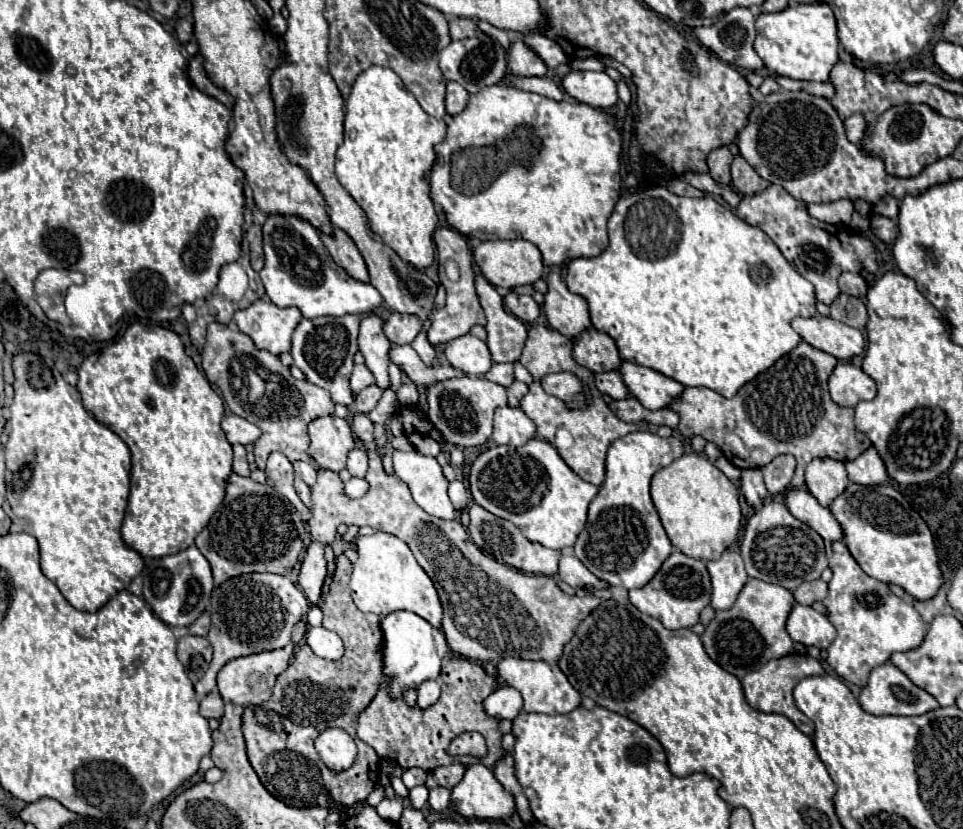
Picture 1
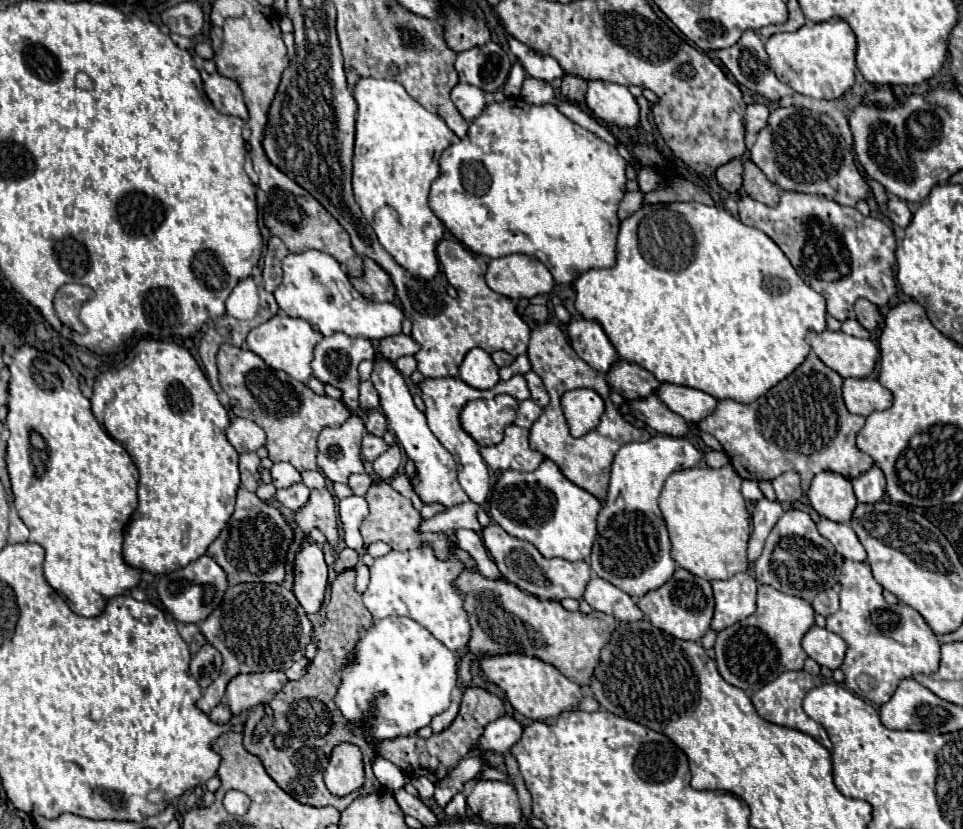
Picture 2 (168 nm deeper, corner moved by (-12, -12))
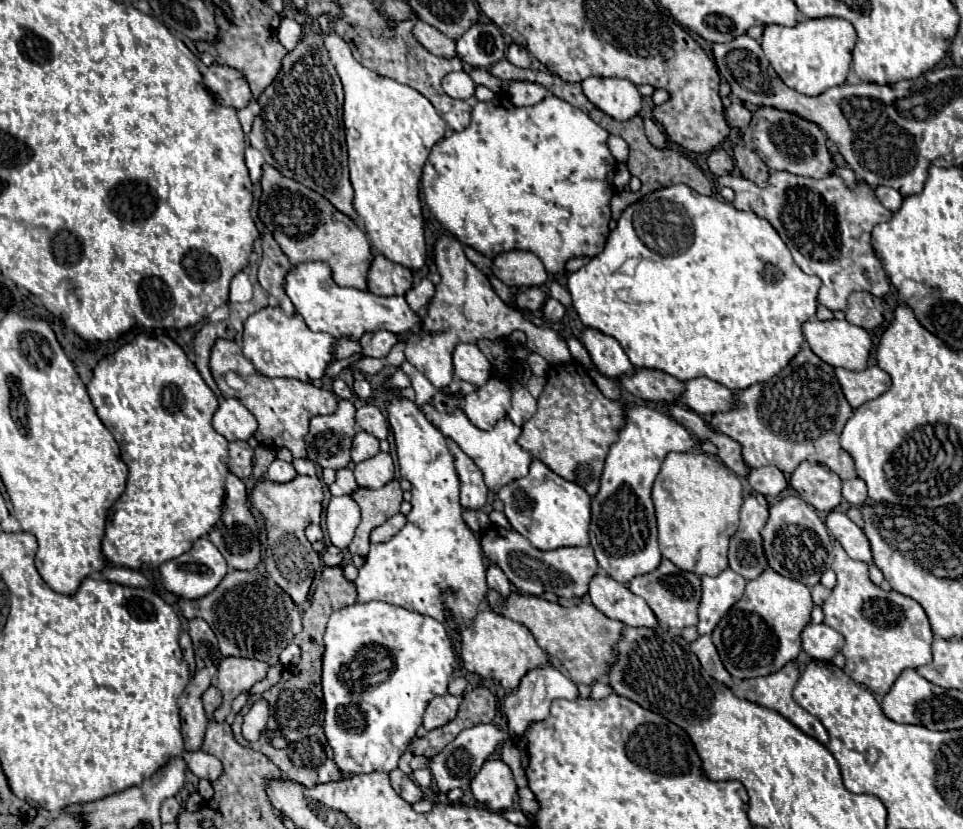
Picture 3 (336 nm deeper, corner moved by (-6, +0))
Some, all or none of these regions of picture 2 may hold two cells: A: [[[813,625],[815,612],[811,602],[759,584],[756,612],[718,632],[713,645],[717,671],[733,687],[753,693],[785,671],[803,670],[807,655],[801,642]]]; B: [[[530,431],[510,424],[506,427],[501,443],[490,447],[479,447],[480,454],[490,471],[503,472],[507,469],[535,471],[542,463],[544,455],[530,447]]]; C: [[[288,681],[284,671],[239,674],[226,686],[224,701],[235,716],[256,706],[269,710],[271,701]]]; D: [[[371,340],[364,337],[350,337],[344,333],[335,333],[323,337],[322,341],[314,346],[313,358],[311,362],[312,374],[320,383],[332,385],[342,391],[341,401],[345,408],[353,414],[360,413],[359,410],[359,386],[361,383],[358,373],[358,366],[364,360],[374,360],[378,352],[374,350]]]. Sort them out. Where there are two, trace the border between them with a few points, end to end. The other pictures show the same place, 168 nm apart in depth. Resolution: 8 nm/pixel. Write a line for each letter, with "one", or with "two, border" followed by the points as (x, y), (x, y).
A: one
B: one
C: one
D: one

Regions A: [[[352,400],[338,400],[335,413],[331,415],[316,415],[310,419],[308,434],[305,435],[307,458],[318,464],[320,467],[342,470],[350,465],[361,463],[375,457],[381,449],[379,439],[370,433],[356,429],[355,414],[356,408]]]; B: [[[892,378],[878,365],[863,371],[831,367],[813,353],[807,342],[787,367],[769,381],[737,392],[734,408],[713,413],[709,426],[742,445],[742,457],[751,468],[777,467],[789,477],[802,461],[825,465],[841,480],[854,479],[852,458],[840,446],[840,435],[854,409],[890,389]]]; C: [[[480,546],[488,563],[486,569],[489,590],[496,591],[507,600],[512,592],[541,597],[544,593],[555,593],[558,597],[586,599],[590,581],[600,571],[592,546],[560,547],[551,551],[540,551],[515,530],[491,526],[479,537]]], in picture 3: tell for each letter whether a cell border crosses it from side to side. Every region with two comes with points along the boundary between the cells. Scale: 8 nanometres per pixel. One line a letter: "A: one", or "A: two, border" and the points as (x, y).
A: two, border (357, 429), (351, 440), (350, 461), (352, 464)
B: two, border (835, 368), (834, 374), (841, 386), (841, 391), (847, 402), (854, 408)
C: two, border (488, 564), (495, 564), (514, 590)

